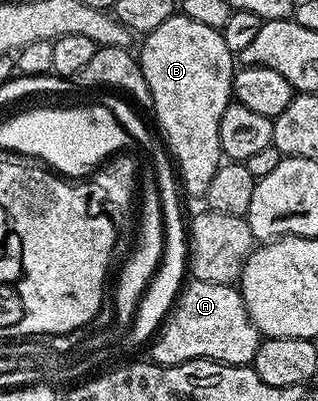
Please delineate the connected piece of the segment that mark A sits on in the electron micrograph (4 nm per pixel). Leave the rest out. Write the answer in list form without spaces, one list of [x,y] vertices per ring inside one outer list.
[[[189,280],[176,297],[151,342],[151,360],[158,365],[181,365],[187,361],[221,361],[223,365],[251,366],[262,334],[246,311],[236,285]]]

